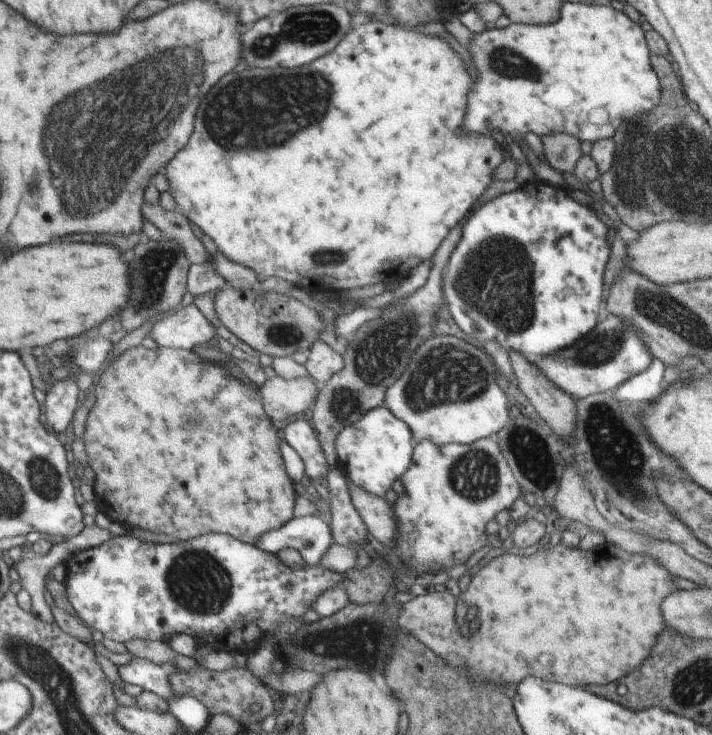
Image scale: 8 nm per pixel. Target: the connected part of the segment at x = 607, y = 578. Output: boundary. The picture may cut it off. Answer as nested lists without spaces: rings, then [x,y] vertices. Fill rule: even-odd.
[[[552,540],[529,556],[504,552],[471,578],[467,589],[458,596],[465,608],[477,610],[480,626],[467,638],[454,624],[454,598],[440,588],[431,588],[429,594],[401,603],[399,622],[407,628],[409,639],[421,641],[451,668],[463,668],[473,686],[481,682],[495,684],[501,696],[505,686],[516,687],[527,676],[582,689],[585,684],[601,684],[605,688],[605,684],[615,684],[615,680],[629,676],[649,658],[657,635],[666,628],[661,604],[671,592],[679,590],[672,582],[676,577],[645,552],[625,552],[607,542],[585,551],[565,548]]]

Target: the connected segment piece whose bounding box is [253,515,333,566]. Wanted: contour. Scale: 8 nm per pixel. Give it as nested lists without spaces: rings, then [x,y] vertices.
[[[305,515],[293,517],[285,528],[281,528],[281,532],[265,532],[253,545],[273,554],[286,547],[297,547],[305,566],[312,566],[320,560],[332,541],[330,528],[319,516]]]

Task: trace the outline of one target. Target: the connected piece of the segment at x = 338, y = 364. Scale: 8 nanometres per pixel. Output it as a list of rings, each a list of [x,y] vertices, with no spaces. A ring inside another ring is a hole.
[[[316,341],[307,350],[307,360],[304,367],[310,377],[322,385],[333,376],[334,372],[339,372],[343,368],[343,358],[335,353],[327,344]]]

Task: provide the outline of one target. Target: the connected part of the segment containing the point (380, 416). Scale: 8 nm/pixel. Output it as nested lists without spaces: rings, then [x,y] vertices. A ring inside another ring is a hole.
[[[384,406],[367,410],[357,422],[339,430],[334,446],[337,452],[337,467],[345,478],[349,478],[355,486],[365,488],[365,492],[381,498],[389,492],[393,482],[397,482],[403,476],[413,450],[407,426]]]

